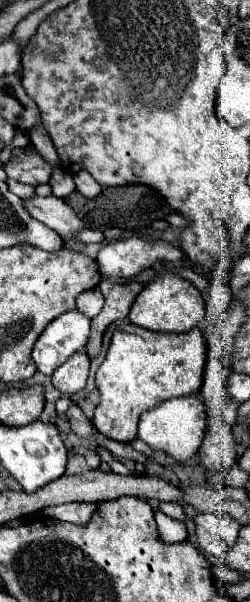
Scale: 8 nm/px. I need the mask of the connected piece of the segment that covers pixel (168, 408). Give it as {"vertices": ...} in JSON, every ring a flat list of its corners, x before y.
{"vertices":[[200,395,180,397,180,399,162,401,154,409,144,411,138,423,138,439,142,439,152,451,168,453,176,463,186,463,198,453,204,429,206,429,206,409,202,405]]}

